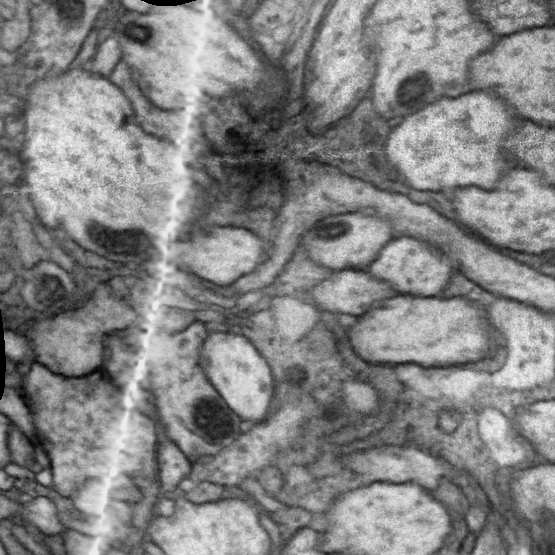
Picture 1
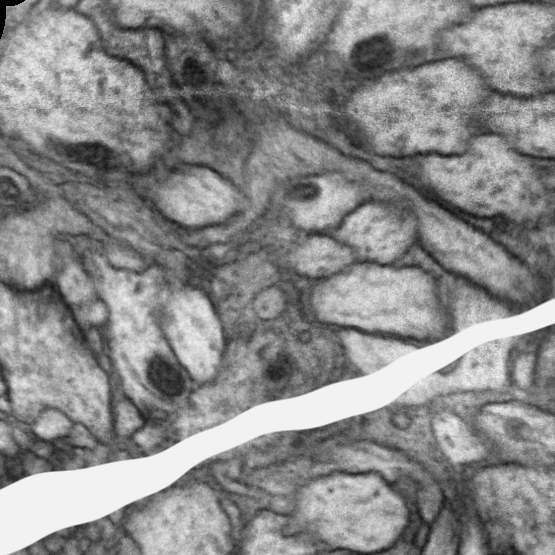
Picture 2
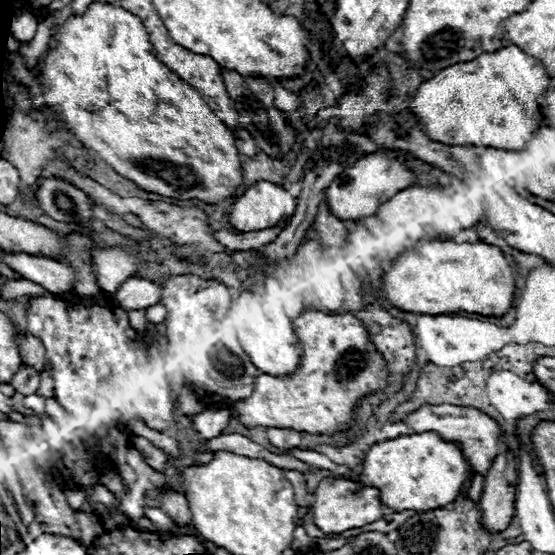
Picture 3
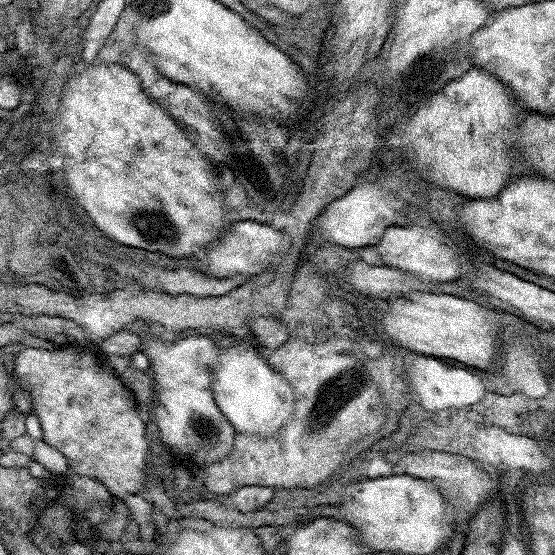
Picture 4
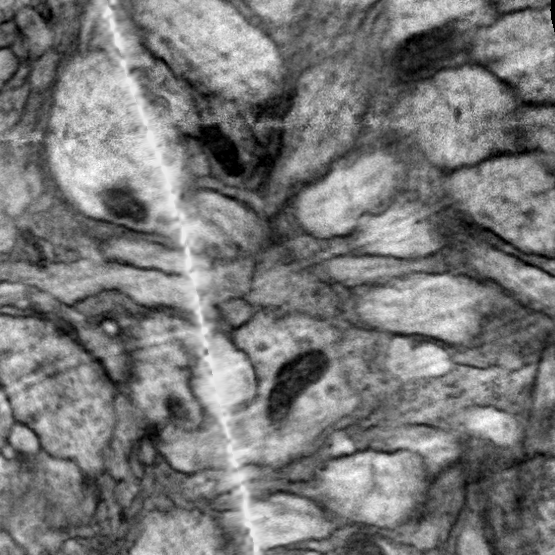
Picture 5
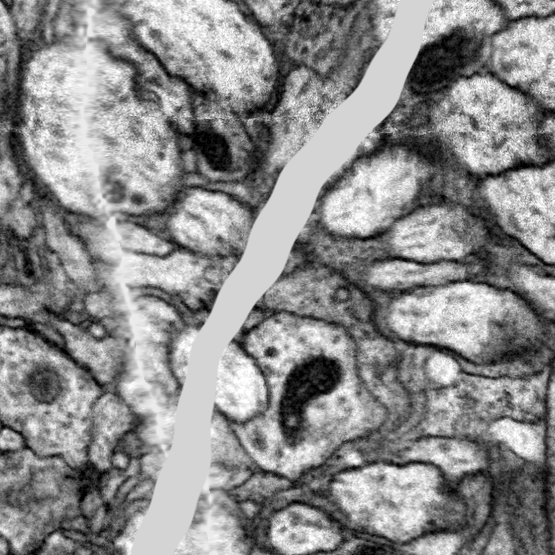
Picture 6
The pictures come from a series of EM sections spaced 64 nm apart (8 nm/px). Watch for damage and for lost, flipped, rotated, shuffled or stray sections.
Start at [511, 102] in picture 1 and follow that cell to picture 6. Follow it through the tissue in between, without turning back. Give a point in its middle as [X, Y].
[541, 56]

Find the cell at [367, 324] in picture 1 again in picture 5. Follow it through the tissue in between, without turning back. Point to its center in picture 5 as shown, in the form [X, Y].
[443, 306]

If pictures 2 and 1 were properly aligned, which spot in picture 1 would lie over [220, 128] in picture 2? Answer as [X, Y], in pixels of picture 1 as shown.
[257, 191]

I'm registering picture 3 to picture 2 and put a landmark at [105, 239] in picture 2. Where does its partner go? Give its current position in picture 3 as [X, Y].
[173, 252]

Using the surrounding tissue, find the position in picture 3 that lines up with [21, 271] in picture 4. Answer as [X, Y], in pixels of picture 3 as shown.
[26, 211]

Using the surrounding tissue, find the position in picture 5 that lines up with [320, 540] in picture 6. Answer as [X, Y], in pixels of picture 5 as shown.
[312, 530]

